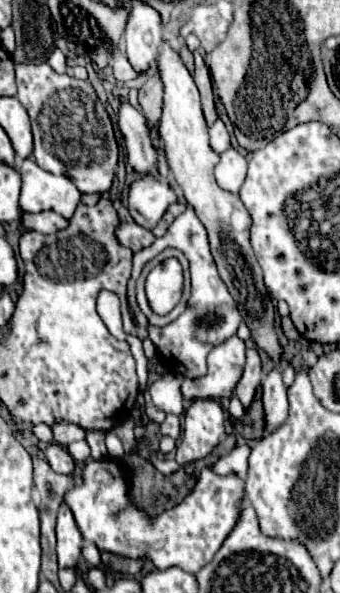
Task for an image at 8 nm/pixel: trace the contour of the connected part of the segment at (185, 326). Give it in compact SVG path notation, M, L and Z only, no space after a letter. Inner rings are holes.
M191 207L185 209L185 213L181 213L167 229L167 233L163 237L159 237L157 241L153 241L153 245L149 245L149 249L143 249L139 253L133 255L133 273L129 279L129 305L133 307L133 313L137 317L137 325L145 327L149 331L151 341L155 343L157 351L171 361L171 365L181 371L185 377L203 377L207 373L207 355L211 351L211 347L223 343L227 337L235 335L239 323L241 323L241 315L239 309L231 297L231 293L227 291L225 283L221 281L215 261L211 257L209 251L209 241L207 241L207 233L205 227L201 225L201 221L197 219L195 211ZM167 247L175 247L179 251L185 253L185 257L189 259L189 267L191 267L191 297L187 301L187 309L175 319L171 321L167 327L155 327L147 321L147 317L141 313L137 301L135 301L135 281L143 269L143 265L159 255L163 249Z

